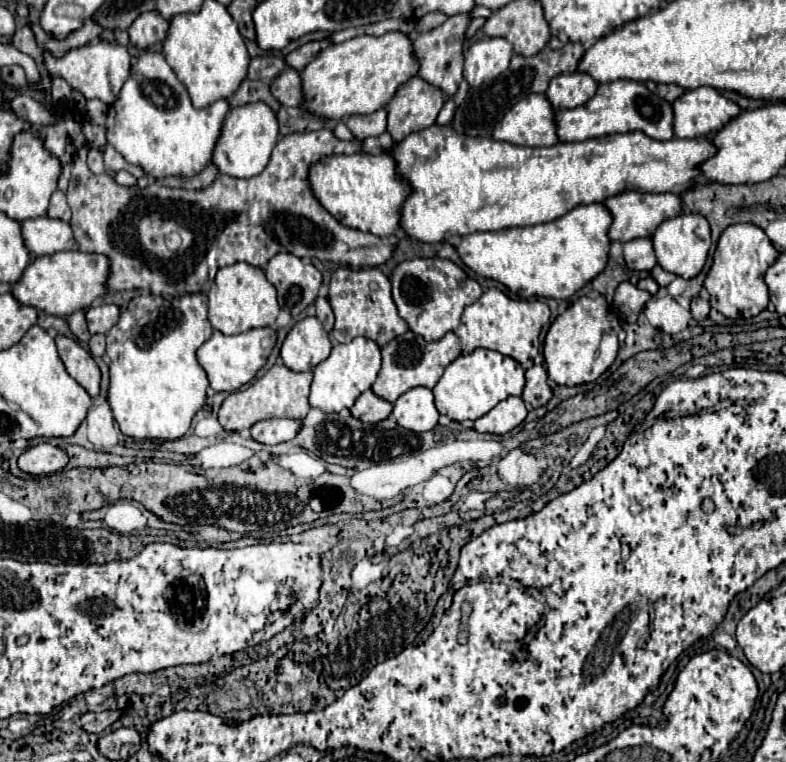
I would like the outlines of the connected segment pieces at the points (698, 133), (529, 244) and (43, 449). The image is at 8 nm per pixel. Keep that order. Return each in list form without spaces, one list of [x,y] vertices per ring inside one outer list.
[[[699,87],[693,91],[685,91],[675,103],[675,137],[681,139],[697,139],[709,137],[719,131],[727,121],[731,121],[741,109],[725,99],[713,87]]]
[[[601,203],[579,205],[579,207],[571,209],[569,213],[565,213],[563,217],[549,221],[549,223],[465,235],[465,237],[461,237],[461,243],[457,245],[457,253],[459,253],[461,261],[475,275],[503,283],[509,289],[509,293],[519,299],[529,299],[529,297],[569,299],[585,283],[589,283],[593,277],[597,277],[605,269],[607,253],[609,253],[609,245],[611,245],[611,241],[607,237],[609,225],[611,225],[611,215]]]
[[[39,443],[31,449],[26,449],[19,457],[19,469],[35,477],[57,473],[65,469],[67,463],[69,463],[67,453],[51,443]]]

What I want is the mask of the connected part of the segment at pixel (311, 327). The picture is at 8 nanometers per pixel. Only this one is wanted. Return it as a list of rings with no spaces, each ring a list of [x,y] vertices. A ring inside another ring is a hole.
[[[305,317],[287,333],[281,359],[291,371],[313,371],[331,353],[331,337],[317,317]]]

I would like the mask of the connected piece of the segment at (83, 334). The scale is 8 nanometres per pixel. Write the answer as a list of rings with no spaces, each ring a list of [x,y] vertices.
[[[75,311],[73,315],[69,315],[69,317],[67,317],[67,321],[69,321],[69,327],[71,327],[73,335],[75,335],[81,343],[87,343],[87,341],[89,341],[89,337],[91,337],[91,333],[89,333],[89,329],[87,329],[85,311]]]

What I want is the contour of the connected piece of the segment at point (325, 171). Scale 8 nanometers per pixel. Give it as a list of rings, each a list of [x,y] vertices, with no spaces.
[[[329,155],[311,165],[307,181],[313,197],[345,227],[371,231],[379,237],[399,229],[399,211],[409,195],[409,185],[399,177],[391,155]]]

